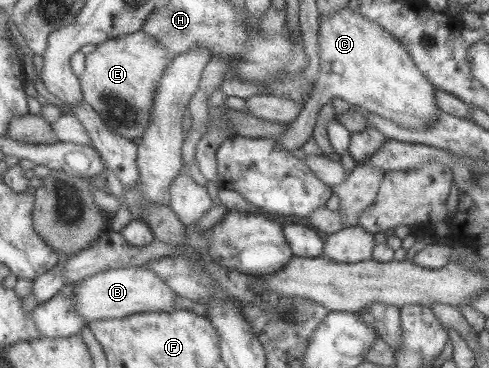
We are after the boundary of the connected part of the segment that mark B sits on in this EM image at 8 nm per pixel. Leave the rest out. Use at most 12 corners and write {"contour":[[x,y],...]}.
{"contour":[[145,266],[110,269],[75,288],[86,326],[175,311],[177,291]]}

